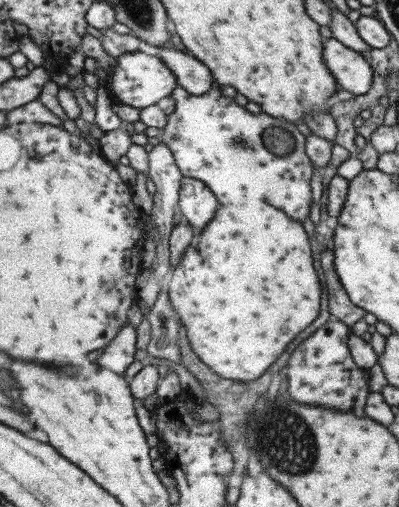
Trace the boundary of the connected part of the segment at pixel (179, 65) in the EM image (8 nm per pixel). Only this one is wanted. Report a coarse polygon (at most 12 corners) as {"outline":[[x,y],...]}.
{"outline":[[155,47],[191,95],[213,87],[211,70],[175,47]]}

